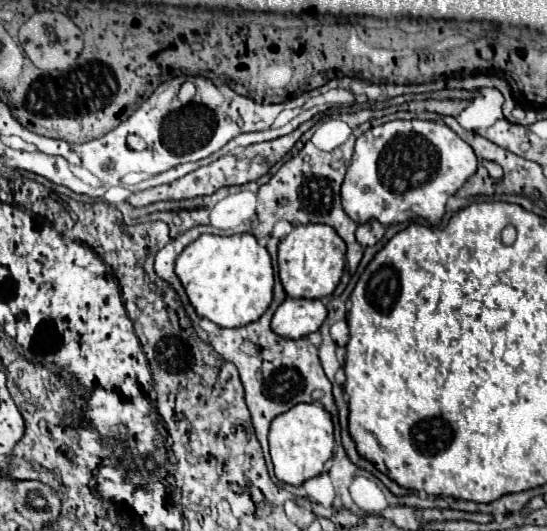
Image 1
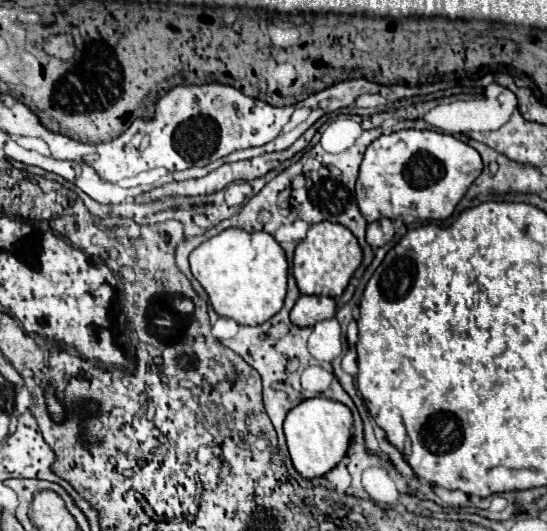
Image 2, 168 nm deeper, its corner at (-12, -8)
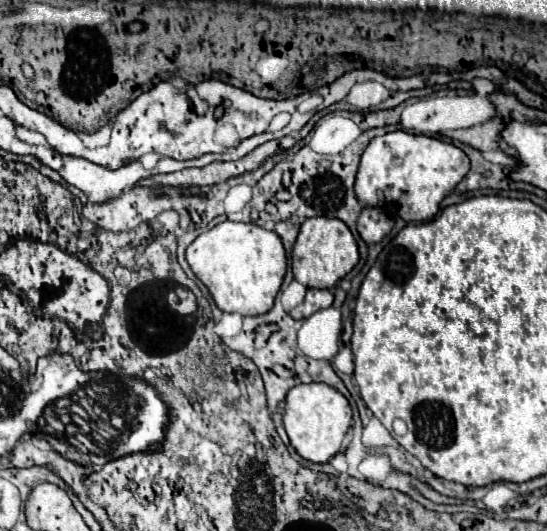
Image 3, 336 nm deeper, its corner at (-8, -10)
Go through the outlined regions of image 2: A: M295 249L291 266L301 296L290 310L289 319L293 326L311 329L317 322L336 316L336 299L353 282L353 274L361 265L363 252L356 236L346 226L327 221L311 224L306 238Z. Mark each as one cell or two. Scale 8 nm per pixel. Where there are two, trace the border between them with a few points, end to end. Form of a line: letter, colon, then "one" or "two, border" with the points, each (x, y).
A: two, border (301, 295), (327, 295), (335, 300)

